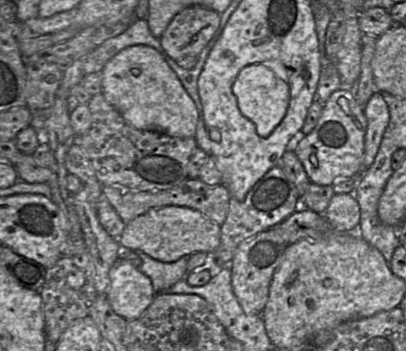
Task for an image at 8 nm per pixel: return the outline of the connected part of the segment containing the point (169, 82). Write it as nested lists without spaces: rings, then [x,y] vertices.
[[[133,45],[121,50],[104,66],[102,94],[132,127],[172,137],[194,137],[198,112],[174,71],[153,47]]]

